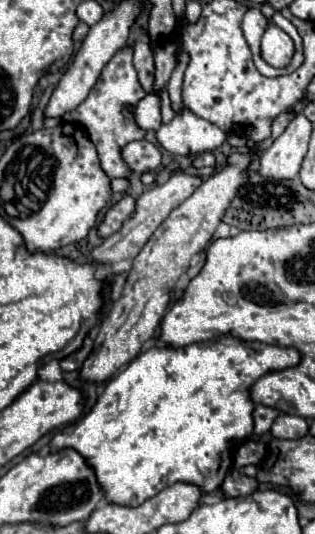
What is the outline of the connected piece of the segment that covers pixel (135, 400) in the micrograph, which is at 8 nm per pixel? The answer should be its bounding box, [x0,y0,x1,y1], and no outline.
[51,336,299,506]

